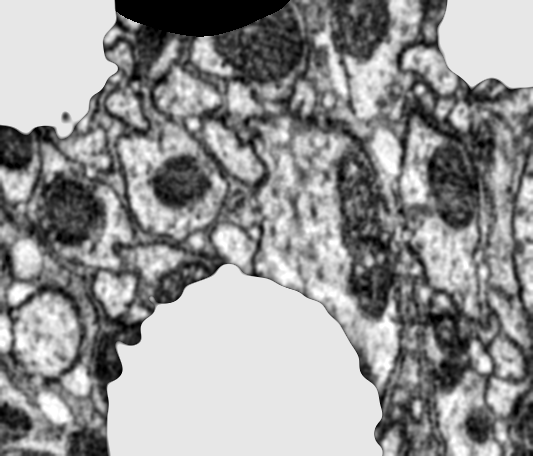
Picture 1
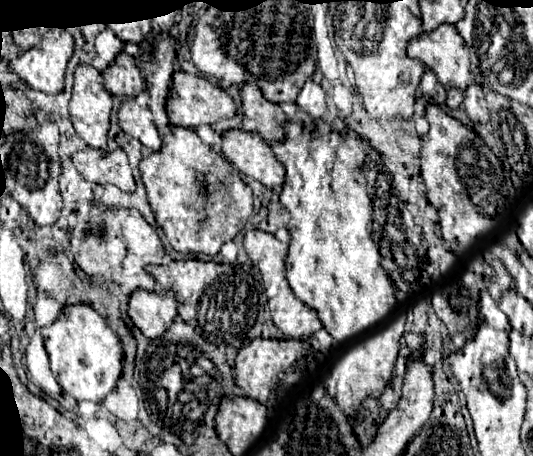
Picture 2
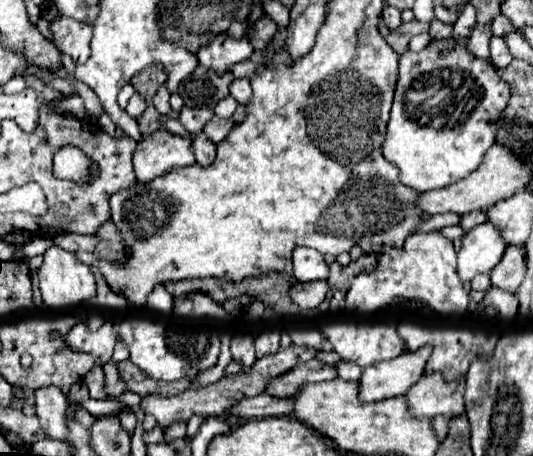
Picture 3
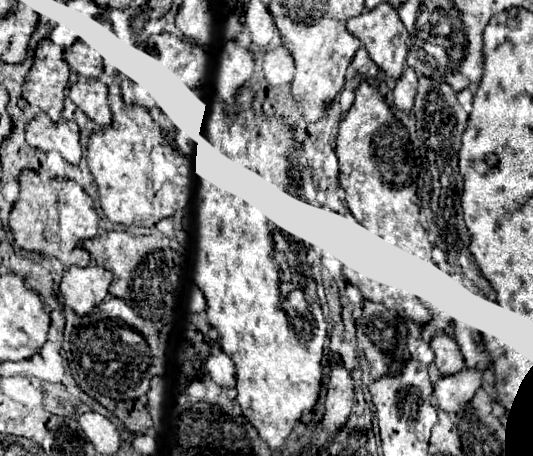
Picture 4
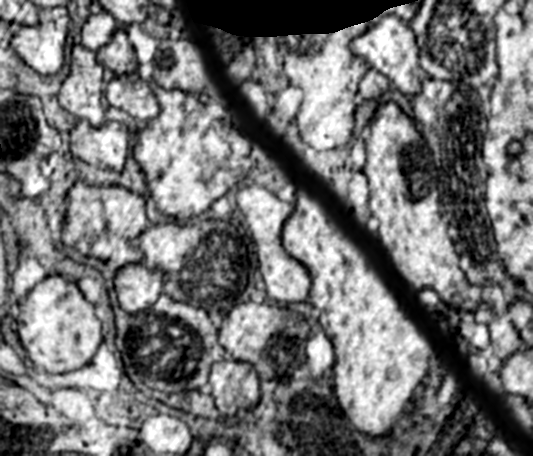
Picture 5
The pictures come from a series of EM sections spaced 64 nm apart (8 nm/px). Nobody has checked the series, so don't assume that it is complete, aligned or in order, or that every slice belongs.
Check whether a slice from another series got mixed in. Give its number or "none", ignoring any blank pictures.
3

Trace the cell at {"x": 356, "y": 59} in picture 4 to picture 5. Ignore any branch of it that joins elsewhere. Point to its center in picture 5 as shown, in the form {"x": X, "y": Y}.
{"x": 374, "y": 85}

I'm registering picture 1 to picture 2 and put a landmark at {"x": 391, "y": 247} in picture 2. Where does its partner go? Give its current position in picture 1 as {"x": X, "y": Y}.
{"x": 361, "y": 257}

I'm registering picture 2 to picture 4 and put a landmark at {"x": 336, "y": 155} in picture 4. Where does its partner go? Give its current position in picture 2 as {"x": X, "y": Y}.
{"x": 425, "y": 186}

